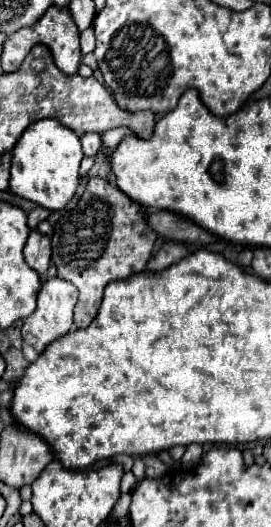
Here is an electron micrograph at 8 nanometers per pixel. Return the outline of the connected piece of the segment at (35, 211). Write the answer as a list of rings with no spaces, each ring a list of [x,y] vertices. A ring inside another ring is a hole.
[[[20,199],[18,205],[26,211],[26,215],[28,215],[28,227],[30,227],[30,229],[36,229],[38,223],[44,221],[44,219],[48,219],[48,215],[50,215],[48,209],[38,207],[38,205],[34,205],[34,203],[30,203],[30,201],[24,201],[24,199]]]

